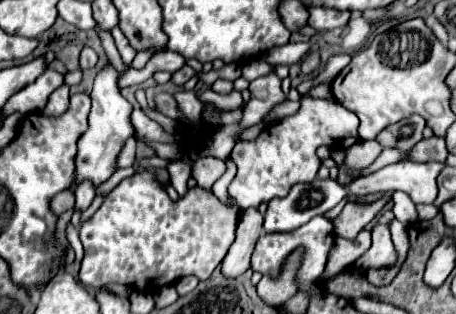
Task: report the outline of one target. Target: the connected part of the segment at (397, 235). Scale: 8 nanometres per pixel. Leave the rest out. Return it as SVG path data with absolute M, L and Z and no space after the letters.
M393 219L390 232L392 232L392 242L396 244L396 250L398 250L398 262L402 266L410 248L407 228L398 220Z

